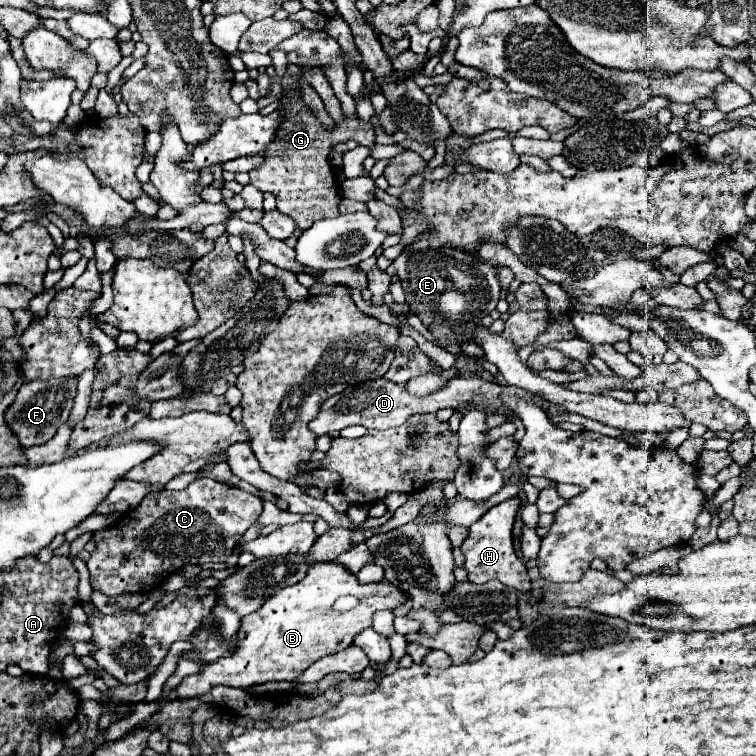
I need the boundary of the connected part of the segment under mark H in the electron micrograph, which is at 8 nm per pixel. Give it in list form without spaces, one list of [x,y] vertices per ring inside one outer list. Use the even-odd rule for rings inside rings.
[[[508,499],[496,507],[492,507],[484,517],[480,517],[472,527],[468,537],[462,543],[462,551],[466,555],[464,569],[468,573],[468,581],[472,583],[486,583],[498,579],[500,583],[518,589],[522,593],[530,591],[530,577],[526,573],[526,565],[522,559],[516,557],[512,547],[512,525],[514,517],[520,509],[520,499]]]

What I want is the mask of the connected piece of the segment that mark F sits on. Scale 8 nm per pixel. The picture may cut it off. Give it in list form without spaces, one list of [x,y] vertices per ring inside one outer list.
[[[48,379],[48,381],[28,381],[20,387],[14,403],[4,413],[6,425],[20,441],[22,449],[28,449],[32,445],[44,445],[48,443],[56,429],[68,421],[72,399],[76,395],[76,379]]]

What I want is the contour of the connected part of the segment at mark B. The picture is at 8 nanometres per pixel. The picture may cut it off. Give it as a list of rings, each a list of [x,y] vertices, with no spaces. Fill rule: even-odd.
[[[314,563],[308,569],[308,573],[306,573],[306,577],[302,581],[298,581],[296,585],[286,587],[286,589],[278,591],[276,595],[268,597],[266,603],[258,611],[254,611],[254,613],[244,617],[244,637],[240,637],[238,649],[236,649],[236,653],[232,657],[218,659],[214,663],[202,663],[200,657],[196,657],[196,651],[182,653],[180,657],[188,657],[188,659],[196,661],[200,665],[200,671],[190,675],[190,677],[186,677],[172,691],[176,693],[178,699],[184,699],[184,697],[200,697],[204,693],[210,693],[210,689],[214,689],[216,685],[250,689],[254,685],[268,683],[268,681],[294,681],[306,667],[310,667],[320,657],[332,655],[332,653],[338,653],[338,651],[350,647],[354,635],[372,625],[374,611],[380,611],[380,609],[392,611],[402,601],[404,601],[404,595],[400,593],[400,589],[390,585],[390,583],[360,585],[358,579],[348,569],[344,569],[342,565],[336,565],[336,563]],[[340,597],[356,597],[358,603],[352,609],[338,609],[336,601]]]

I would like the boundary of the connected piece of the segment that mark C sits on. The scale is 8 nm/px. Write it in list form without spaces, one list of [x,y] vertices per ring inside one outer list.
[[[208,477],[192,481],[184,491],[152,493],[144,497],[144,501],[134,509],[134,515],[124,513],[120,523],[94,533],[96,549],[86,561],[92,589],[104,595],[120,595],[120,593],[146,595],[152,589],[160,587],[168,575],[182,571],[184,565],[204,565],[210,561],[226,563],[240,537],[246,533],[250,525],[258,521],[260,513],[262,513],[262,501],[256,495]]]

